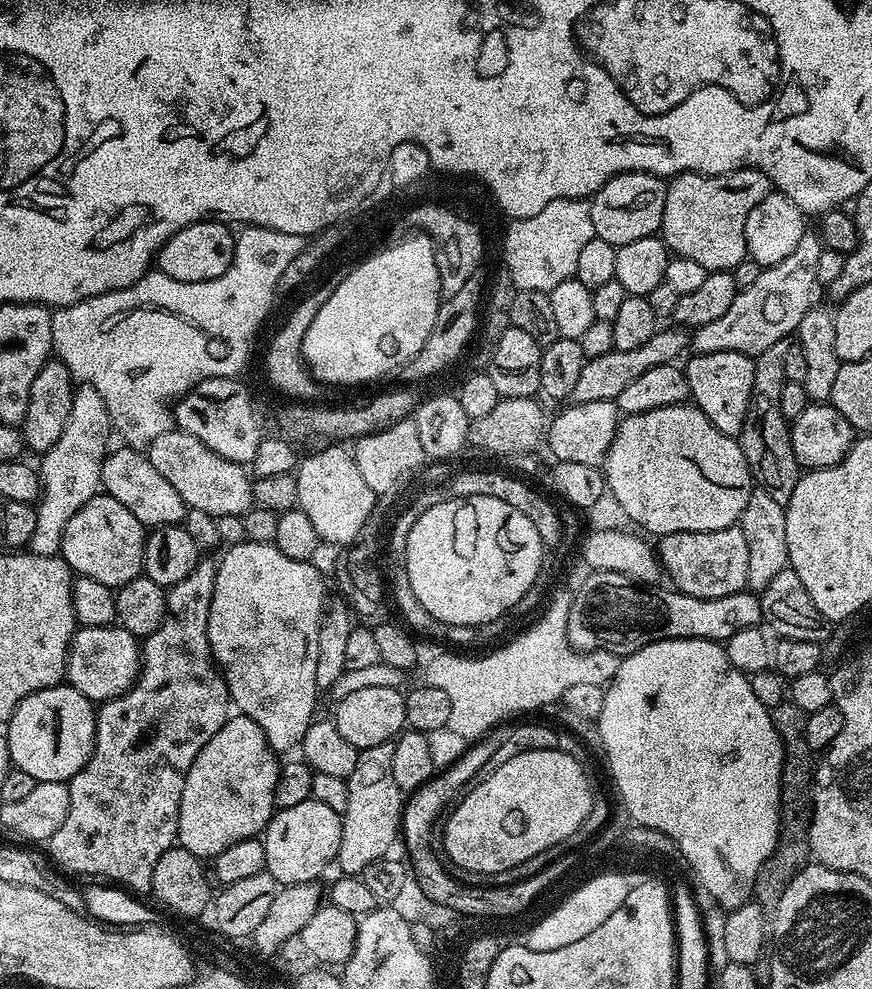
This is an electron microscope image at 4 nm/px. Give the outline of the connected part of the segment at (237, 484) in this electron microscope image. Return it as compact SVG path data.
M169 430L158 434L154 442L150 442L146 449L150 466L178 490L182 502L194 510L206 510L211 516L243 516L252 503L252 480L245 465L235 464L194 438L194 434L186 434L179 430Z

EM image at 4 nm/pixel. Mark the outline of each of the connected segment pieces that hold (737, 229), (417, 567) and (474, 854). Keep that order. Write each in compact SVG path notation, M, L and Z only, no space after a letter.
M739 168L717 176L680 172L667 181L666 206L662 210L659 235L669 253L699 262L709 272L731 272L738 262L749 259L746 244L746 218L750 210L773 191L772 181L756 168Z
M485 496L454 498L453 500L443 500L434 506L430 506L430 510L426 510L418 518L418 522L414 522L414 526L410 526L410 534L402 546L402 552L404 552L402 571L409 576L410 585L413 587L415 597L418 598L418 601L422 602L422 606L424 606L438 622L477 629L483 625L494 622L499 619L500 616L509 615L509 613L517 607L523 595L530 590L534 582L541 579L542 569L546 564L546 559L544 559L546 546L542 542L542 538L538 538L538 530L534 530L534 525L530 523L530 518L526 518L526 514L522 514L522 510L514 510L514 506L506 506L506 502L502 502L499 498L486 498Z
M530 750L518 754L518 758L510 758L510 762L498 766L494 774L473 783L442 824L444 848L453 860L452 864L478 872L510 870L510 866L518 866L526 862L526 858L534 858L534 854L551 853L555 844L570 839L576 831L579 833L584 827L584 819L594 811L592 784L584 773L584 767L581 761L565 752Z

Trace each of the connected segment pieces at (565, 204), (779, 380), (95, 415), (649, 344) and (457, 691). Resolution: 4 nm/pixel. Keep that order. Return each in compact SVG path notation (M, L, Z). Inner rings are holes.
M562 198L551 203L540 216L533 220L524 219L523 222L515 222L511 226L508 235L508 263L512 266L513 276L526 288L536 288L540 292L552 292L558 282L571 280L575 277L578 266L578 254L586 242L590 242L595 236L594 222L590 218L590 203L587 199L571 200Z
M788 340L774 342L770 350L762 350L762 354L755 357L754 390L750 390L750 406L746 406L746 418L738 437L740 449L759 491L770 494L774 502L785 506L802 475L801 466L794 458L794 446L790 446L790 424L782 414L782 386L786 383L786 350L789 347Z
M80 384L73 391L70 418L66 418L62 438L58 438L58 442L54 442L54 446L39 457L40 495L35 505L36 529L30 545L31 551L39 556L55 556L59 553L66 522L70 522L70 518L74 518L74 514L78 514L78 510L82 510L82 506L86 506L86 502L101 491L100 475L109 447L108 432L110 436L110 421L102 394L98 394L98 390L89 384Z
M679 326L671 327L661 327L646 341L646 346L638 346L634 350L613 350L598 358L585 359L582 374L578 374L578 382L570 397L571 403L616 401L618 394L622 394L622 390L626 390L626 386L634 382L634 378L646 374L646 370L654 370L654 366L679 361L679 356L684 351L686 353L689 351L690 336L685 329Z
M554 596L552 605L543 609L544 617L533 628L514 637L505 648L473 660L440 652L425 666L423 683L438 686L450 697L449 733L468 740L464 742L475 741L515 712L532 712L543 704L555 705L578 682L607 685L618 674L621 657L606 650L578 652L568 643L566 622L572 596Z

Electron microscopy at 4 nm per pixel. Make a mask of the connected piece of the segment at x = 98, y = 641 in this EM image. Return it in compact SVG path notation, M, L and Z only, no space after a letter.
M116 624L106 626L80 626L72 633L72 642L68 646L68 663L66 665L66 680L72 685L78 694L82 694L93 702L113 700L122 694L126 694L135 684L140 674L142 663L142 648L138 643L138 637L130 634L130 630L119 627Z

